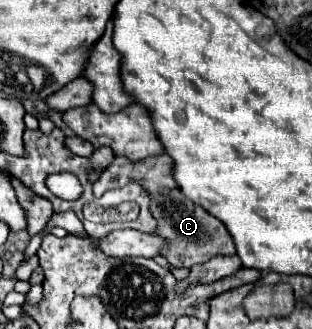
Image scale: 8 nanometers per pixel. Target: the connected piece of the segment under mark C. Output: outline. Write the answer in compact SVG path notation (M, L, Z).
M167 154L151 156L141 162L129 162L127 158L117 156L101 172L101 178L93 184L93 194L95 194L95 198L101 198L107 190L123 188L129 182L137 182L153 198L151 214L153 214L153 218L157 218L157 230L153 234L167 240L167 246L165 246L165 250L161 250L161 256L165 256L171 266L191 268L195 264L203 264L203 262L211 260L213 256L235 254L235 244L233 244L233 238L231 238L229 230L225 228L225 224L219 218L207 214L205 208L187 200L181 194L181 190L177 190L177 182L173 182L173 160Z

